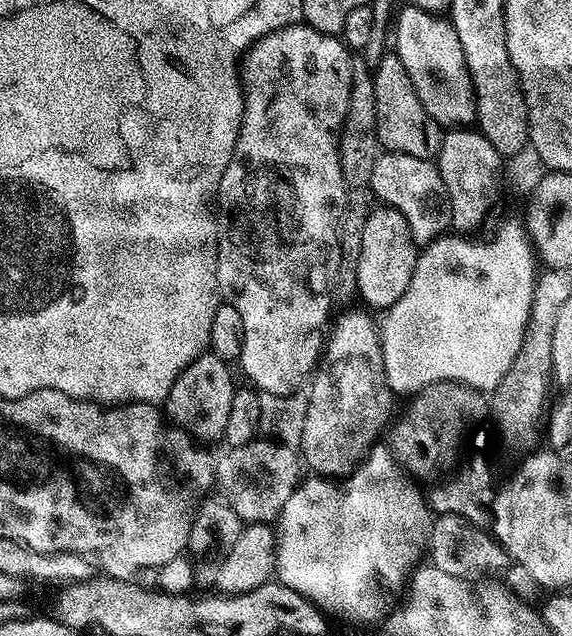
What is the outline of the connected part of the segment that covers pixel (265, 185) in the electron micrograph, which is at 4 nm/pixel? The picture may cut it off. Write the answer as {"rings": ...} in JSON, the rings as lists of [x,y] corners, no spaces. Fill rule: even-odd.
{"rings":[[[299,21],[289,27],[281,27],[264,37],[260,37],[247,49],[240,60],[240,78],[242,80],[242,124],[236,137],[236,149],[224,177],[220,177],[218,197],[216,200],[216,218],[218,220],[218,290],[221,298],[227,303],[236,305],[240,318],[244,320],[244,349],[240,366],[251,379],[259,392],[267,391],[275,395],[293,395],[302,387],[301,383],[311,378],[312,372],[319,366],[320,356],[324,350],[324,335],[318,330],[331,318],[329,294],[314,295],[314,287],[321,285],[325,279],[333,280],[339,274],[339,231],[346,213],[346,191],[344,173],[341,172],[338,156],[339,136],[342,133],[346,111],[349,109],[351,88],[356,76],[350,69],[351,48],[347,47],[337,35],[325,35],[309,24]]]}

